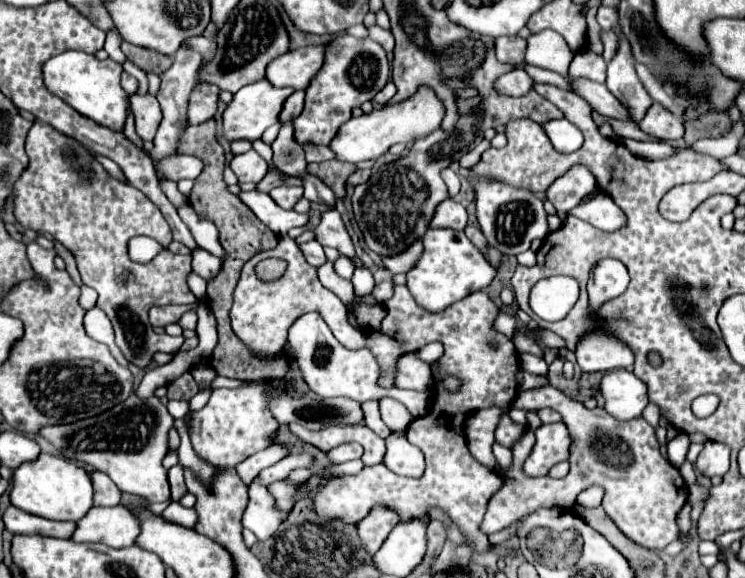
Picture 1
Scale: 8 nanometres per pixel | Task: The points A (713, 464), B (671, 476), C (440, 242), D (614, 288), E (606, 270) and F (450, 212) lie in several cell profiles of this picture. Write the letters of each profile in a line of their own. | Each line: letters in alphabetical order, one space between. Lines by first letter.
A
B
C
D E
F

